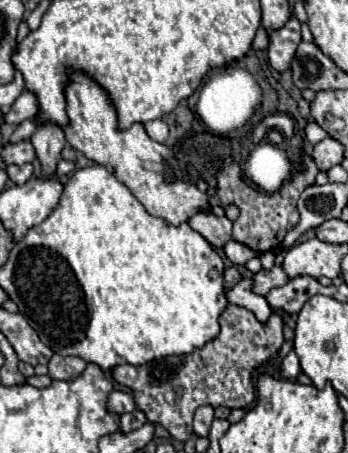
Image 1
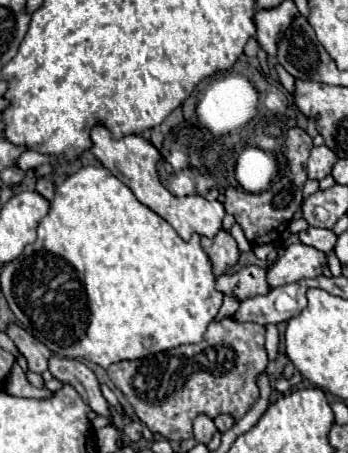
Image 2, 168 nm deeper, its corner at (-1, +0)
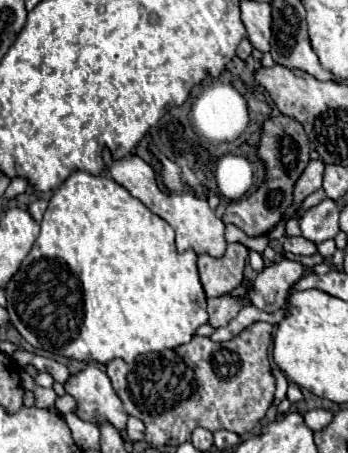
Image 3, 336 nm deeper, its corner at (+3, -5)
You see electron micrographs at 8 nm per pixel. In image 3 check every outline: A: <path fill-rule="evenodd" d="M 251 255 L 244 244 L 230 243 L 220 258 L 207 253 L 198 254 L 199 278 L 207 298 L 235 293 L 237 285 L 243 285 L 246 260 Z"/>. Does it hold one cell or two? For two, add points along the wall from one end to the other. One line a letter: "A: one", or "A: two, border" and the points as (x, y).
A: one

